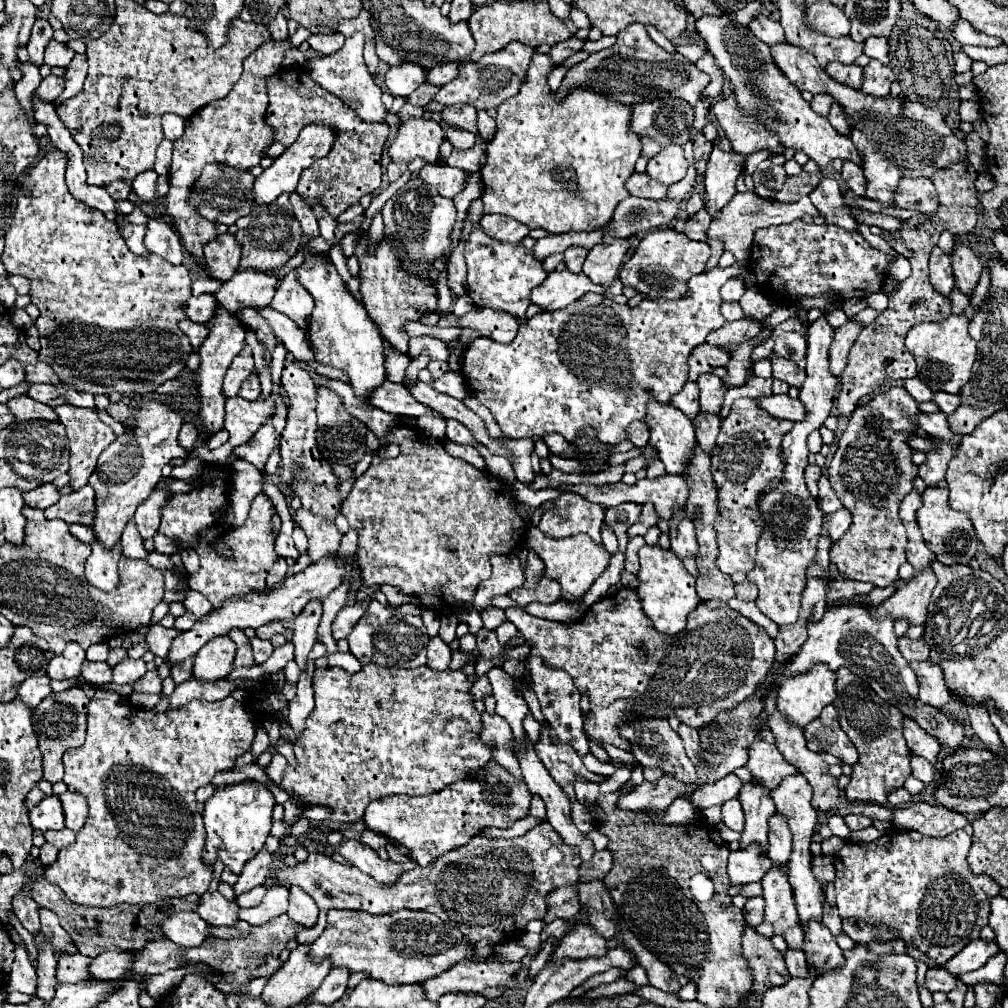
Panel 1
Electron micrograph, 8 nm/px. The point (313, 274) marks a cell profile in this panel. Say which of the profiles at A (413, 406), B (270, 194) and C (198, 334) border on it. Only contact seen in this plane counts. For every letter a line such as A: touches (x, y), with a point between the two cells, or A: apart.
A: touches (373, 390)
B: apart
C: apart

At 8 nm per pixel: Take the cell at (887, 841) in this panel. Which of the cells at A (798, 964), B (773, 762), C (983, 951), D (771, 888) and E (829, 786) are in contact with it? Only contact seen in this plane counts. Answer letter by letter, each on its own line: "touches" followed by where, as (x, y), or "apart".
A: apart
B: apart
C: touches (962, 949)
D: apart
E: apart

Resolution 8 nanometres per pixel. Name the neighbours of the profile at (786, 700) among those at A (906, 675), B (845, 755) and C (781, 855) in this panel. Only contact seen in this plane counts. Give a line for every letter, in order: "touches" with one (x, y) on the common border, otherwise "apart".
A: touches (798, 675)
B: touches (817, 716)
C: apart

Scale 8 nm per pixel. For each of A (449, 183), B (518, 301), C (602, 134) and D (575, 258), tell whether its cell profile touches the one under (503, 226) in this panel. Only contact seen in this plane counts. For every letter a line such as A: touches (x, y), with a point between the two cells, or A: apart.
A: apart
B: touches (494, 237)
C: touches (509, 217)
D: apart

